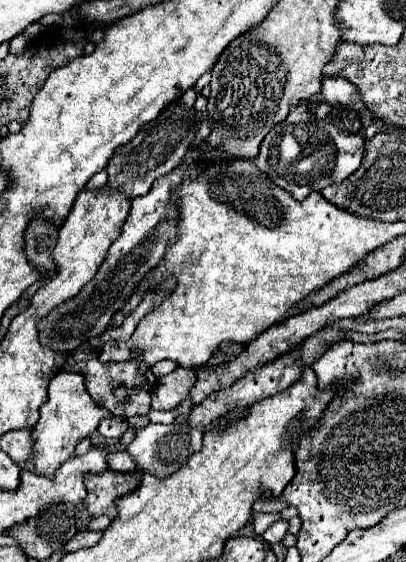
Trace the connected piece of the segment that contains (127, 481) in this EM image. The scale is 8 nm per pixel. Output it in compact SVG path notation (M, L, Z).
M107 469L99 475L85 477L87 485L87 497L83 501L85 509L93 515L109 515L111 519L117 517L117 505L115 501L133 493L141 483L139 473L119 473L113 469Z

